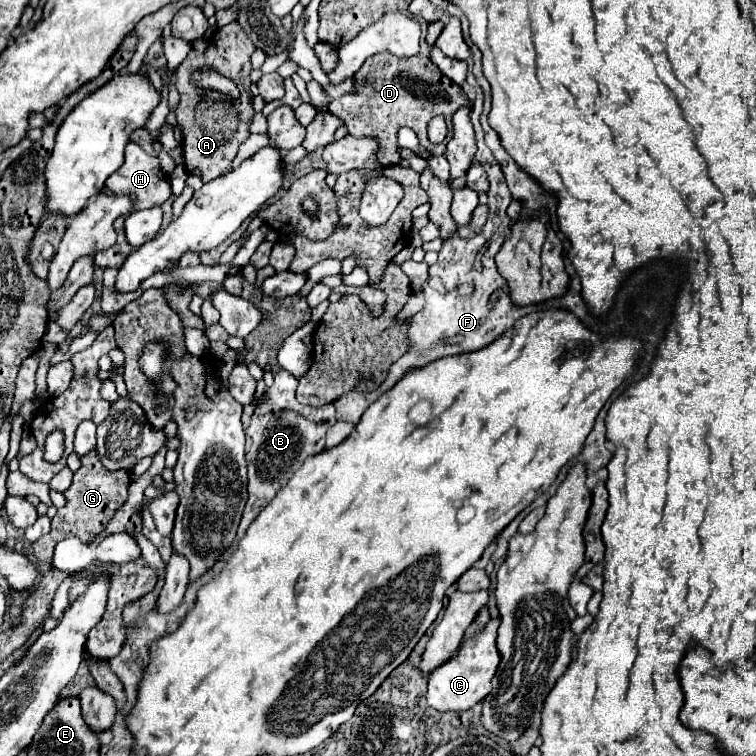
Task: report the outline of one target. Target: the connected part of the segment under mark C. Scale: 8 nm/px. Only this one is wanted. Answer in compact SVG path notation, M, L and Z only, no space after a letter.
M490 621L486 629L460 645L456 659L448 659L428 677L428 705L438 711L464 711L480 703L492 689L490 681L498 669L500 655L496 647L496 631L500 621Z

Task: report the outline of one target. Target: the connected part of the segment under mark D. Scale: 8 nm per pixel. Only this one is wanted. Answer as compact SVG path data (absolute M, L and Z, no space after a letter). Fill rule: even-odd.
M418 19L422 29L420 38L420 53L410 57L410 59L398 59L388 52L376 54L369 57L364 65L360 67L356 75L356 89L352 95L346 95L340 99L340 105L328 105L328 109L338 115L344 125L348 127L350 135L354 137L378 137L380 139L380 151L378 159L384 165L398 165L398 141L396 133L400 127L410 127L424 149L428 149L432 155L442 155L448 141L452 139L452 115L458 107L468 105L468 97L462 91L460 85L450 83L438 67L430 61L428 55L428 44L425 41L428 23L423 19ZM442 115L448 123L448 135L442 143L432 143L426 135L428 123L436 117Z

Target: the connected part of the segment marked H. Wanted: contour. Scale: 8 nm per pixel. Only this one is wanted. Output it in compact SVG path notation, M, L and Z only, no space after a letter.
M136 143L126 147L124 165L106 179L106 189L114 195L126 195L134 203L134 209L162 205L172 195L158 159L142 151Z

